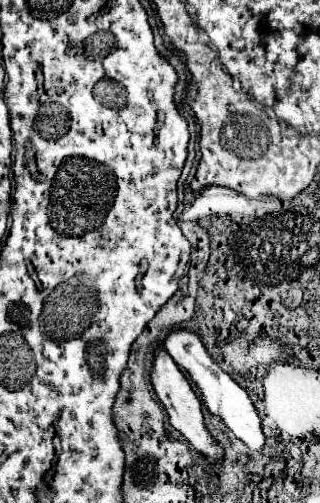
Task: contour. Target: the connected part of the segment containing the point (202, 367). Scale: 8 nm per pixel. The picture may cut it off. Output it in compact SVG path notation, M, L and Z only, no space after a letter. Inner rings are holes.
M177 330L177 332L171 332L165 340L165 348L169 352L169 356L177 362L179 368L187 370L191 380L197 384L197 388L201 390L201 400L205 402L205 406L209 408L211 414L219 416L225 426L243 442L247 444L251 450L263 450L265 446L265 434L263 434L263 426L261 426L261 418L249 398L249 394L227 374L223 372L215 362L213 358L209 356L209 352L205 350L203 342L199 340L199 336L191 330Z

